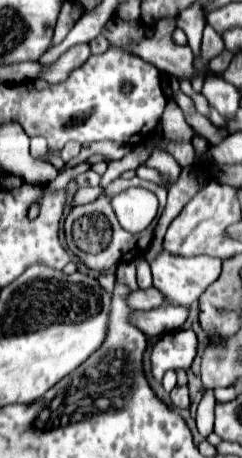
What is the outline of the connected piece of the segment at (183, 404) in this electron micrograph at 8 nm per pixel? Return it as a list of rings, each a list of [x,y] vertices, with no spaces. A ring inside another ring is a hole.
[[[188,384],[176,386],[176,388],[170,392],[170,398],[172,398],[172,404],[174,404],[176,408],[188,408],[188,406],[190,406],[190,400],[188,400]]]

